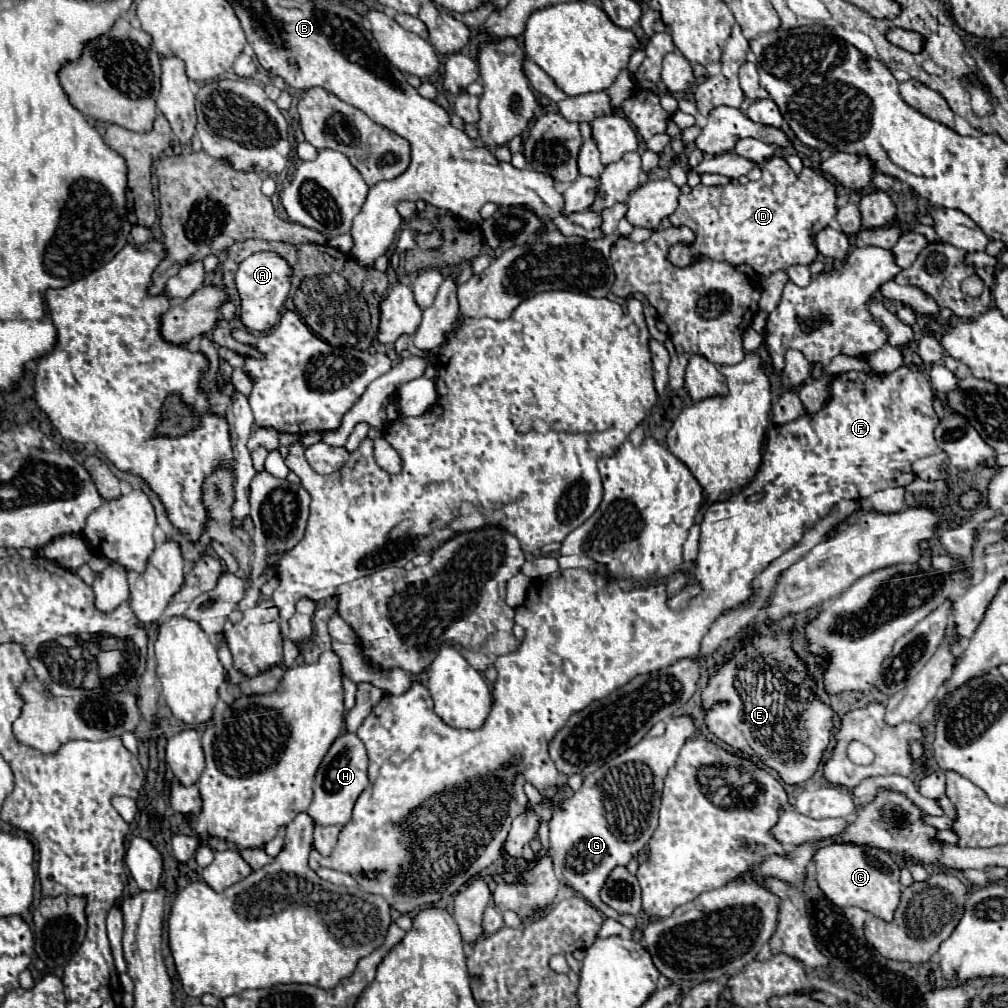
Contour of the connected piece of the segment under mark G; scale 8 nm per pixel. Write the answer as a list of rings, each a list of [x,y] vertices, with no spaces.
[[[690,716],[670,718],[664,736],[642,738],[636,746],[588,774],[582,788],[562,802],[564,810],[554,812],[550,820],[550,856],[552,862],[556,862],[556,872],[560,872],[564,882],[582,894],[594,908],[608,918],[620,920],[628,930],[636,928],[636,920],[632,916],[618,916],[608,908],[600,900],[600,888],[616,866],[626,866],[648,846],[658,824],[664,776],[668,768],[676,764],[682,744],[692,736],[696,736],[696,728]]]

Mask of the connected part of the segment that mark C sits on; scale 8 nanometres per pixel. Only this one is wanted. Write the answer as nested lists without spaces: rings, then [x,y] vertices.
[[[830,844],[816,852],[816,880],[820,890],[840,908],[858,906],[876,918],[890,922],[900,902],[900,866],[896,860],[878,848],[856,844]]]

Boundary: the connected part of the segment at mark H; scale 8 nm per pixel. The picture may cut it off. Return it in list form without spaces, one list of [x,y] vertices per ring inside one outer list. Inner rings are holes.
[[[344,732],[342,736],[338,736],[316,772],[314,800],[312,800],[310,808],[306,810],[306,814],[314,820],[314,824],[344,826],[350,820],[356,798],[368,786],[366,770],[368,770],[368,756],[366,756],[366,748],[364,748],[362,740],[350,732]]]

